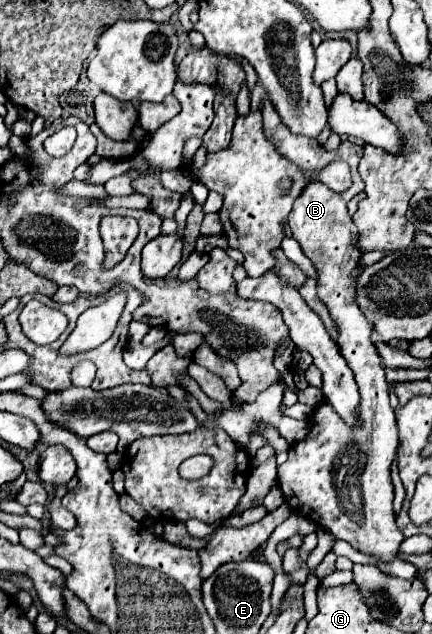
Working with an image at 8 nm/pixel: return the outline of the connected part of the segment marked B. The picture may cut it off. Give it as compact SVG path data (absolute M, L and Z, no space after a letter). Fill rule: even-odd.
M265 99L265 103L261 105L261 113L263 131L265 135L269 135L267 139L285 159L295 163L303 177L309 181L301 195L295 199L287 223L303 253L313 261L319 273L319 299L327 305L331 317L339 325L339 349L353 369L355 381L361 391L361 427L357 427L357 431L349 431L343 419L327 403L321 403L321 409L317 407L309 421L313 435L309 435L309 439L301 443L293 443L293 447L289 449L289 459L279 465L279 487L293 513L301 513L313 519L335 537L349 541L357 551L373 553L381 561L391 563L397 557L399 545L403 541L403 535L395 525L393 485L389 477L391 461L397 453L397 421L395 411L389 405L389 389L381 357L377 355L377 349L371 341L373 325L365 319L355 303L351 273L355 271L361 257L355 247L359 233L347 213L347 207L343 207L363 191L363 179L357 169L357 163L363 157L363 145L345 141L337 151L325 153L325 149L315 139L293 133L281 121L271 99ZM333 161L345 161L351 167L353 183L343 193L331 191L317 179L323 167Z

